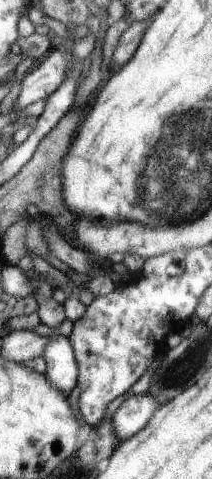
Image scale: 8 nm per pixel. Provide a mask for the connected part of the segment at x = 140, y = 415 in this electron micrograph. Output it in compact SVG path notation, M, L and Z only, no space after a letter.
M146 392L130 396L124 401L110 418L119 441L138 433L159 407L156 400Z

